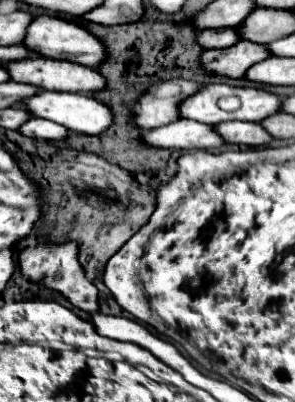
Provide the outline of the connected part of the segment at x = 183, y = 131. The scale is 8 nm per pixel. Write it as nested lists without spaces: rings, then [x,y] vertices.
[[[181,118],[169,126],[161,126],[157,130],[145,130],[143,140],[151,146],[175,148],[175,150],[209,150],[225,144],[223,136],[215,126]]]

